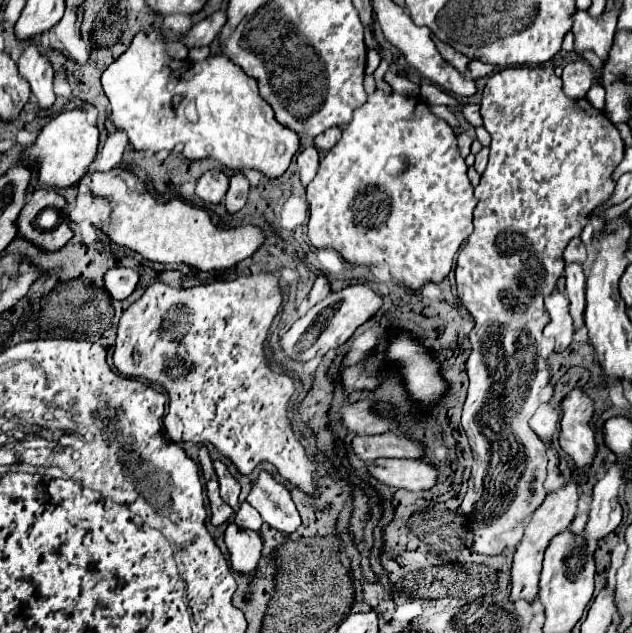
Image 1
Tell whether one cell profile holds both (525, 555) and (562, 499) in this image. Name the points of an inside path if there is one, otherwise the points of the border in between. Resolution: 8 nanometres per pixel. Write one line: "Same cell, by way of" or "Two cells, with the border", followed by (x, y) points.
Same cell, by way of (547, 529)

